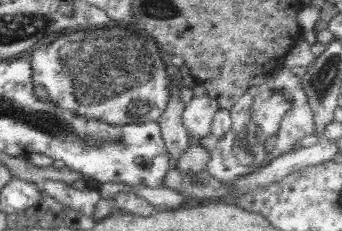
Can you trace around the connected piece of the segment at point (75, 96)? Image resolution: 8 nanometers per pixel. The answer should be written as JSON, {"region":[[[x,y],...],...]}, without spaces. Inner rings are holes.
{"region":[[[116,24],[100,30],[61,35],[47,44],[34,47],[28,55],[34,84],[44,86],[49,99],[60,107],[87,117],[96,117],[110,124],[158,121],[161,112],[168,104],[169,78],[158,44],[147,36],[145,31],[144,27],[132,26],[132,24],[128,26]]]}

